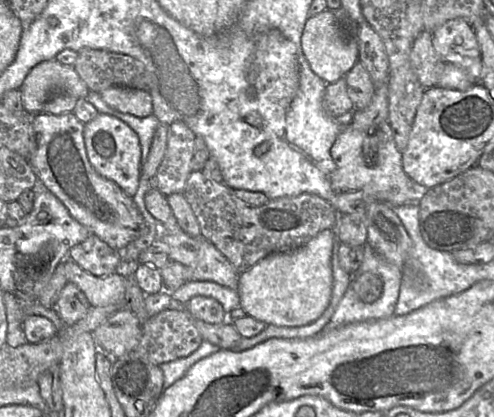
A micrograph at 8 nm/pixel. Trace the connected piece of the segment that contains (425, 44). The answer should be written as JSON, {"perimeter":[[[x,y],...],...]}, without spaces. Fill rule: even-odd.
{"perimeter":[[[423,30],[414,40],[410,64],[425,89],[438,84],[447,63],[436,53],[430,32]]]}

